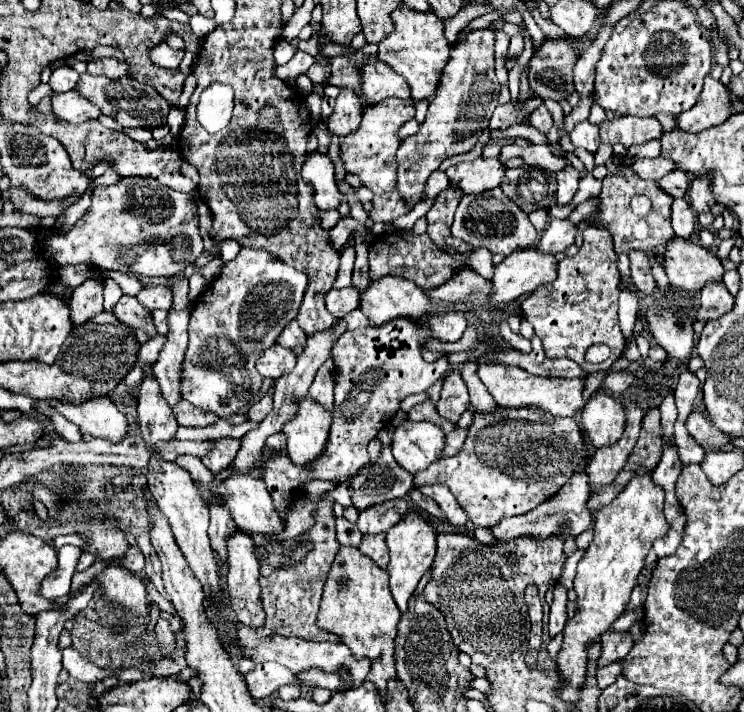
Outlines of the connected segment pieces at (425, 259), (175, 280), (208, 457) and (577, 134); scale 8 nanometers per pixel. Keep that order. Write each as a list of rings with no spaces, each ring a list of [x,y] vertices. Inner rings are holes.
[[[392,228],[372,240],[368,266],[370,266],[370,280],[378,280],[382,276],[398,276],[412,280],[424,292],[428,292],[450,280],[460,264],[448,252],[444,252],[444,248],[438,248],[426,234],[416,236],[412,234],[412,230]]]
[[[184,274],[172,276],[168,280],[168,286],[172,288],[172,294],[174,294],[174,304],[172,304],[174,310],[184,310],[192,306],[188,300],[188,278]]]
[[[218,438],[212,442],[212,446],[208,448],[208,452],[202,456],[202,462],[206,464],[206,468],[214,474],[218,474],[220,470],[228,468],[236,454],[240,450],[240,440],[236,438]]]
[[[588,120],[586,122],[580,122],[572,134],[570,134],[570,140],[574,146],[580,146],[588,152],[596,152],[598,150],[598,144],[600,144],[600,136],[598,136],[598,126],[590,124]]]

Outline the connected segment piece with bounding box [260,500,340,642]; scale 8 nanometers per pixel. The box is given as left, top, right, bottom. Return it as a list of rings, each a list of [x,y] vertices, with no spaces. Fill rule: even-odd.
[[[322,500],[320,502],[320,510],[316,512],[316,524],[302,534],[302,540],[312,540],[314,542],[314,550],[302,560],[298,562],[294,568],[286,568],[286,570],[276,570],[274,574],[270,574],[268,578],[260,578],[262,584],[262,604],[264,604],[264,612],[266,612],[266,628],[274,630],[274,634],[282,634],[282,636],[300,636],[304,640],[332,640],[332,642],[340,642],[336,640],[336,636],[322,632],[316,626],[316,614],[318,614],[318,606],[320,606],[320,598],[322,598],[322,586],[326,582],[328,570],[334,562],[334,556],[338,552],[338,542],[336,542],[336,532],[334,532],[334,516],[332,516],[332,500]]]

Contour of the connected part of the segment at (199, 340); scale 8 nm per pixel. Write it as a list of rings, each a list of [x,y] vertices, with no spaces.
[[[242,248],[232,262],[226,262],[218,278],[202,292],[202,296],[192,306],[190,344],[182,364],[182,398],[204,412],[216,414],[218,418],[240,414],[244,406],[250,406],[262,386],[262,376],[254,368],[256,360],[266,348],[276,342],[282,328],[296,318],[306,286],[308,278],[302,272],[296,272],[294,268],[288,268],[286,264],[274,260],[264,250]]]

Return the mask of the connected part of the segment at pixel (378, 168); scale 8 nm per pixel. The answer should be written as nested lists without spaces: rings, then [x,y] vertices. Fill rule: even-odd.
[[[384,100],[384,104],[372,106],[362,114],[362,124],[356,132],[352,132],[352,136],[342,138],[342,146],[340,146],[340,156],[342,162],[346,166],[346,172],[356,174],[366,188],[370,188],[376,196],[390,192],[392,188],[396,188],[396,170],[398,170],[398,162],[396,162],[396,150],[400,144],[398,138],[398,130],[402,124],[406,124],[408,120],[414,118],[414,100]]]

